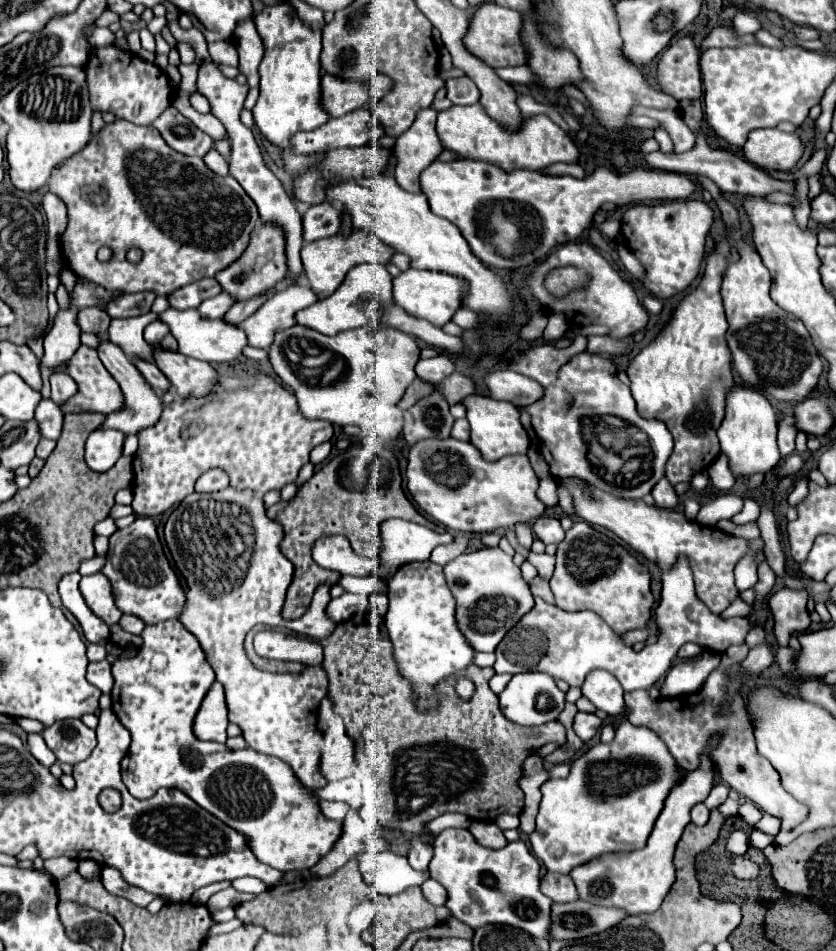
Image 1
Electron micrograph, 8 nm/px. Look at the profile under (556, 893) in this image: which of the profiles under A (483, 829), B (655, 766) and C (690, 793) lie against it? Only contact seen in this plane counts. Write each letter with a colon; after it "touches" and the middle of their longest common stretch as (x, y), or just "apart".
A: apart
B: touches (558, 873)
C: touches (575, 886)

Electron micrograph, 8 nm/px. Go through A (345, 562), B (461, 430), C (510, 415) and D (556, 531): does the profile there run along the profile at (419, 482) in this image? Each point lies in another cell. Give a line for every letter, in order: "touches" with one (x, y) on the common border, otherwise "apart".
A: apart
B: touches (459, 439)
C: touches (496, 459)
D: touches (539, 517)

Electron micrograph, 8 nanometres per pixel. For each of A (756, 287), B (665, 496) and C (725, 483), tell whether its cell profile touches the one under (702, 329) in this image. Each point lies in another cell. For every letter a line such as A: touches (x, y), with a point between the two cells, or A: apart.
A: touches (724, 307)
B: touches (669, 481)
C: touches (713, 460)

